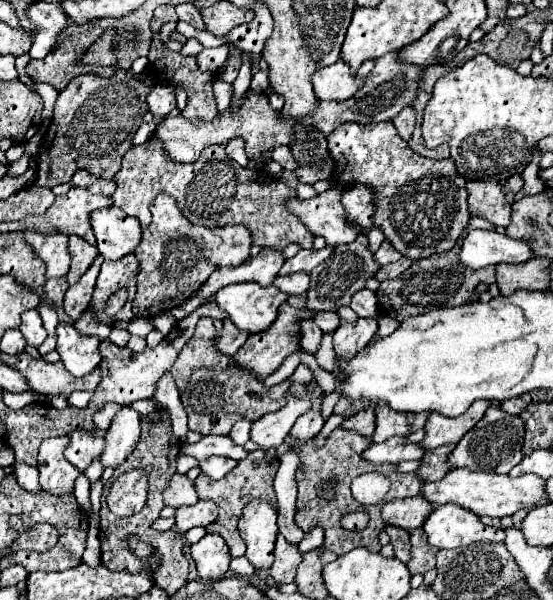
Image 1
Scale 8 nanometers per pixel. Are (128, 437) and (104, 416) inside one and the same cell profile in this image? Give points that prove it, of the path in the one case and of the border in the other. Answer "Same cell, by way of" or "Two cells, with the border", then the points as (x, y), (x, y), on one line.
Two cells, with the border (107, 430), (109, 430), (109, 427), (111, 426), (111, 423), (113, 422), (115, 415), (119, 413), (119, 411), (122, 409), (122, 406)

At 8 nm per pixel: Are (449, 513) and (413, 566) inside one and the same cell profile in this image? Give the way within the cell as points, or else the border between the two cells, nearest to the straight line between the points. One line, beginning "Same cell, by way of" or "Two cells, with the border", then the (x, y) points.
Two cells, with the border (422, 528), (425, 530), (429, 545), (436, 547), (438, 550)

